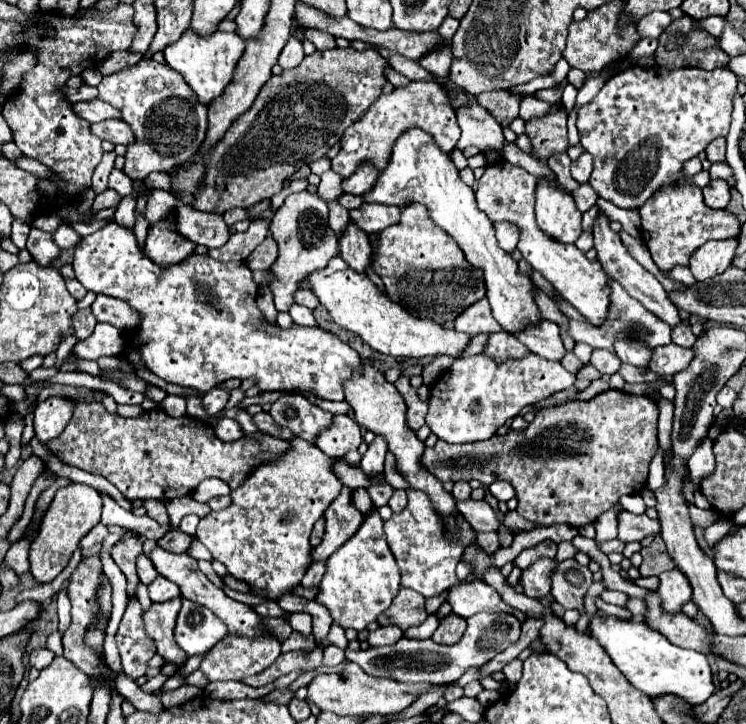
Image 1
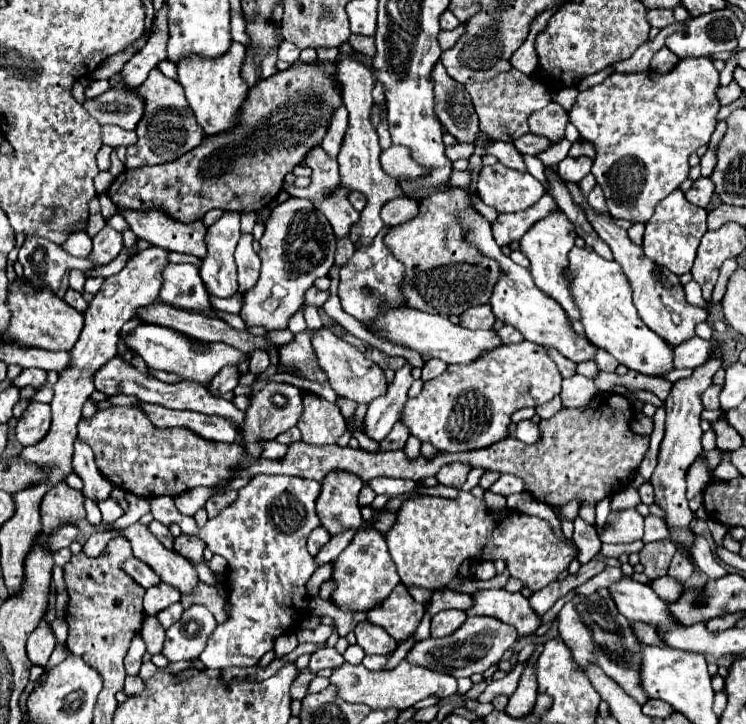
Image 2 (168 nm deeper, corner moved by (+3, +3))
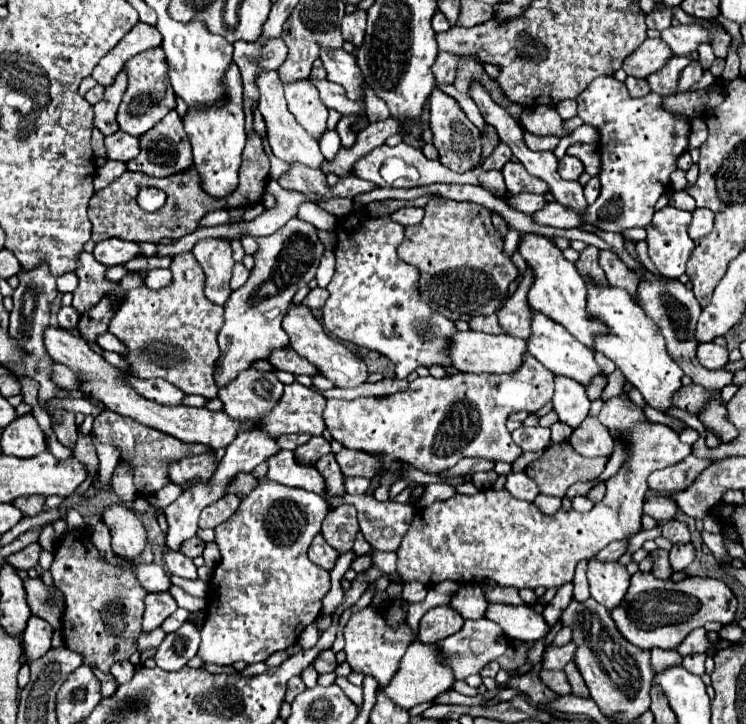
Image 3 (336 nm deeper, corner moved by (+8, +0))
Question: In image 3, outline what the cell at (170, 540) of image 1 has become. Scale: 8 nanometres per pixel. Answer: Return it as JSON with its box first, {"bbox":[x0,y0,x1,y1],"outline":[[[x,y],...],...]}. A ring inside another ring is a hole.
{"bbox":[180,537,204,559],"outline":[[[192,537],[192,539],[184,541],[182,547],[180,547],[180,553],[184,553],[186,557],[192,557],[192,559],[202,555],[202,551],[204,551],[204,541],[198,539],[198,537]]]}

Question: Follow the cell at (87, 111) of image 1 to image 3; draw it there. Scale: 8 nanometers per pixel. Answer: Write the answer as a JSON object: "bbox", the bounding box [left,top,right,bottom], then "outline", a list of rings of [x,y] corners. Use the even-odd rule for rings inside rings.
{"bbox":[116,49,176,137],"outline":[[[148,49],[138,53],[126,63],[126,69],[134,69],[134,99],[122,101],[116,113],[116,121],[120,131],[140,137],[146,129],[154,127],[154,121],[160,121],[170,109],[176,107],[174,89],[170,89],[170,79],[166,77],[166,61],[162,57],[162,49]]]}

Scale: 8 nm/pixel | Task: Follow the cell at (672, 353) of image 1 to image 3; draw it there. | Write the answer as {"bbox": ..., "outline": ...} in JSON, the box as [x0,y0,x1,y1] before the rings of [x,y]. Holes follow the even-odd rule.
{"bbox":[698,343,728,369],"outline":[[[700,343],[698,361],[706,369],[724,369],[728,363],[728,349],[716,343]]]}

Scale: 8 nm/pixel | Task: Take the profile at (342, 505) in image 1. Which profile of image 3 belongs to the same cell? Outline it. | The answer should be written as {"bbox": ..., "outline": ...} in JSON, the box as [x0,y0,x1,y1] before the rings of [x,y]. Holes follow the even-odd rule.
{"bbox":[316,455,346,499],"outline":[[[326,455],[326,457],[322,457],[322,459],[318,461],[316,469],[318,469],[318,471],[320,471],[320,475],[324,477],[328,499],[346,495],[346,489],[344,489],[344,475],[342,475],[340,465],[336,463],[334,455]]]}

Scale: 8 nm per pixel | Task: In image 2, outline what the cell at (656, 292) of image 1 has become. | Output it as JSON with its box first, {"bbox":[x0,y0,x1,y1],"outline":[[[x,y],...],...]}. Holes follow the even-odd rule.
{"bbox":[589,184,607,212],"outline":[[[595,184],[595,188],[589,192],[589,204],[597,210],[597,212],[607,212],[607,206],[605,206],[605,198],[603,198],[603,190],[599,184]]]}

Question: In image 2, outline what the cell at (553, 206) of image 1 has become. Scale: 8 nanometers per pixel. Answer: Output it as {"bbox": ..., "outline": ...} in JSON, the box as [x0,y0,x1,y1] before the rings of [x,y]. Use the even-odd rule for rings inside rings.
{"bbox":[521,210,579,320],"outline":[[[557,210],[557,212],[549,214],[547,218],[539,220],[521,238],[521,252],[531,262],[529,272],[531,272],[533,280],[535,280],[535,286],[539,286],[539,290],[543,290],[545,294],[549,294],[551,298],[555,298],[561,304],[561,308],[567,312],[567,316],[571,320],[579,320],[579,308],[577,308],[575,300],[571,298],[569,280],[567,280],[567,266],[569,266],[567,252],[575,246],[575,238],[577,238],[575,228],[573,228],[573,224],[567,220],[567,216],[561,210]]]}

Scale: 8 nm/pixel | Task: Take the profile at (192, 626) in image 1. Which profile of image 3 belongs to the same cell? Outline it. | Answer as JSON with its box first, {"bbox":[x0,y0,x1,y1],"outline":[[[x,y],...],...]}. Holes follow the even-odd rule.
{"bbox":[154,621,200,671],"outline":[[[186,621],[178,631],[168,633],[158,647],[154,659],[156,665],[166,671],[182,669],[198,651],[200,627],[194,621]]]}

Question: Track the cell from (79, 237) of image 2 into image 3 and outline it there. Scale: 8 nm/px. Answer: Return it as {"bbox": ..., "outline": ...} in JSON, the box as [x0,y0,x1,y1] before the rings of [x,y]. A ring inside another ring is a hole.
{"bbox":[72,253,118,313],"outline":[[[78,253],[76,261],[76,275],[80,279],[78,289],[74,291],[72,305],[78,309],[78,313],[84,313],[84,309],[90,309],[90,305],[96,305],[102,299],[102,293],[110,293],[110,289],[116,289],[118,283],[110,283],[106,279],[106,267],[94,259],[92,253]]]}

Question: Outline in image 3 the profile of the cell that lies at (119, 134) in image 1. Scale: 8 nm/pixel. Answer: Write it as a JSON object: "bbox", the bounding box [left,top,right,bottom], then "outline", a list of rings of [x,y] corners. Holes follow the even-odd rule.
{"bbox":[106,131,138,161],"outline":[[[116,131],[112,135],[106,137],[106,151],[108,151],[108,157],[106,159],[118,159],[118,161],[130,161],[138,155],[138,137],[132,137],[132,135],[126,135],[122,131]]]}

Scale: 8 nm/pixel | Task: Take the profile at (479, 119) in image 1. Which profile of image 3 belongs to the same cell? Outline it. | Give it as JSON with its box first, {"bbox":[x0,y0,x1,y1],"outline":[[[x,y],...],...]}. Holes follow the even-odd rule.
{"bbox":[502,161,548,193],"outline":[[[508,161],[502,169],[504,173],[504,181],[506,181],[506,187],[510,189],[510,193],[522,193],[522,191],[530,191],[530,193],[544,193],[548,191],[548,185],[530,175],[522,163],[518,161]]]}

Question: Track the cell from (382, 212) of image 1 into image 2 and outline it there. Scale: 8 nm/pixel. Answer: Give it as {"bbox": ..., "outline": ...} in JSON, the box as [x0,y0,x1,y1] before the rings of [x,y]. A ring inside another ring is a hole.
{"bbox":[381,198,419,226],"outline":[[[395,198],[381,208],[381,218],[387,226],[403,224],[419,214],[419,202],[411,198]]]}

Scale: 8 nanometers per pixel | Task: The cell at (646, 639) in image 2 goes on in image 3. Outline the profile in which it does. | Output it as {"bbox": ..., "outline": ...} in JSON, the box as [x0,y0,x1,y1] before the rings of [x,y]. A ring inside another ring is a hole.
{"bbox":[650,649,682,669],"outline":[[[650,649],[650,657],[652,657],[652,667],[654,669],[666,669],[670,665],[676,665],[682,661],[682,655],[676,649]]]}

